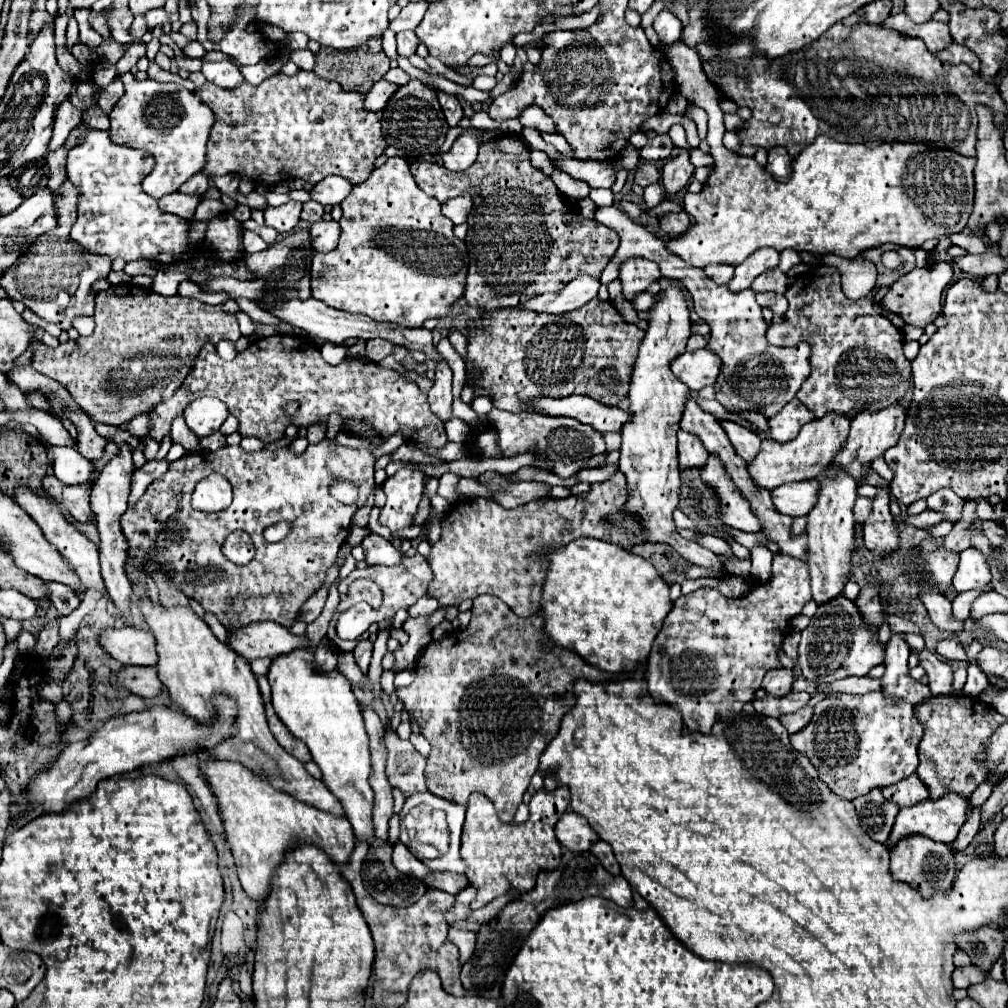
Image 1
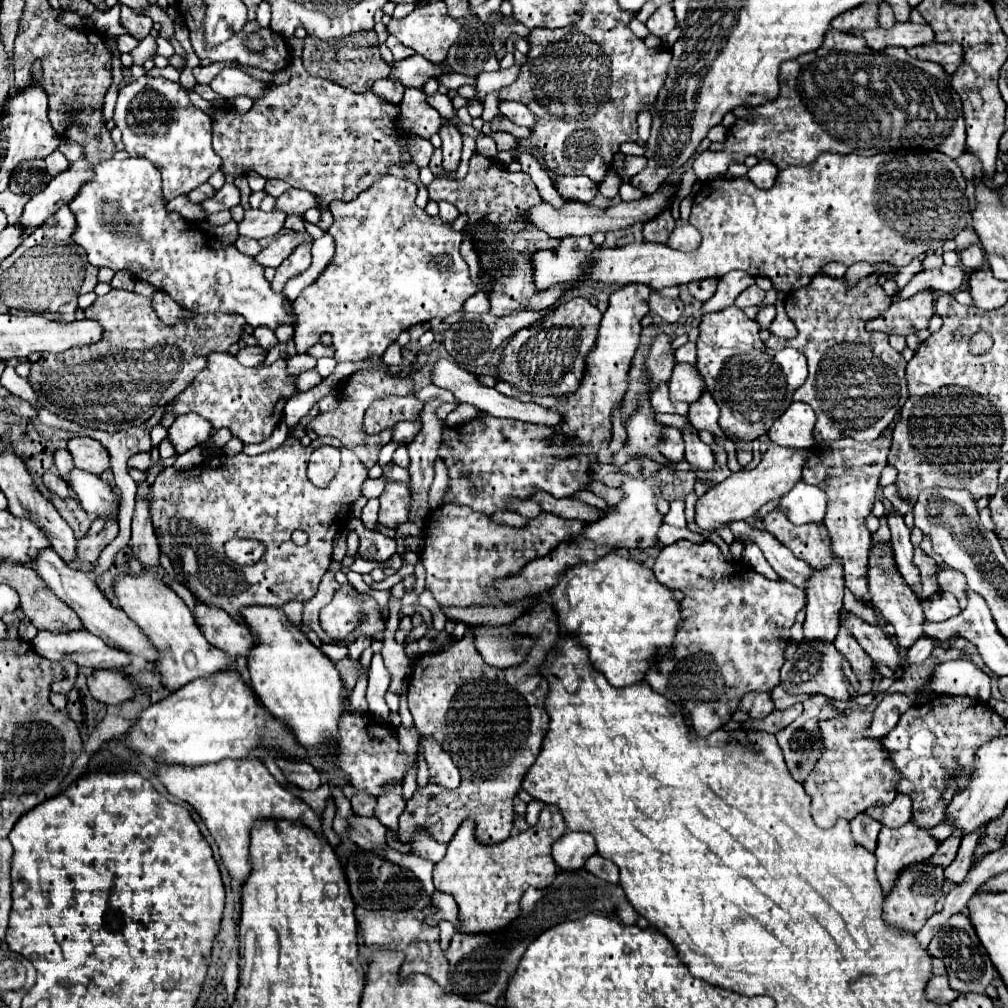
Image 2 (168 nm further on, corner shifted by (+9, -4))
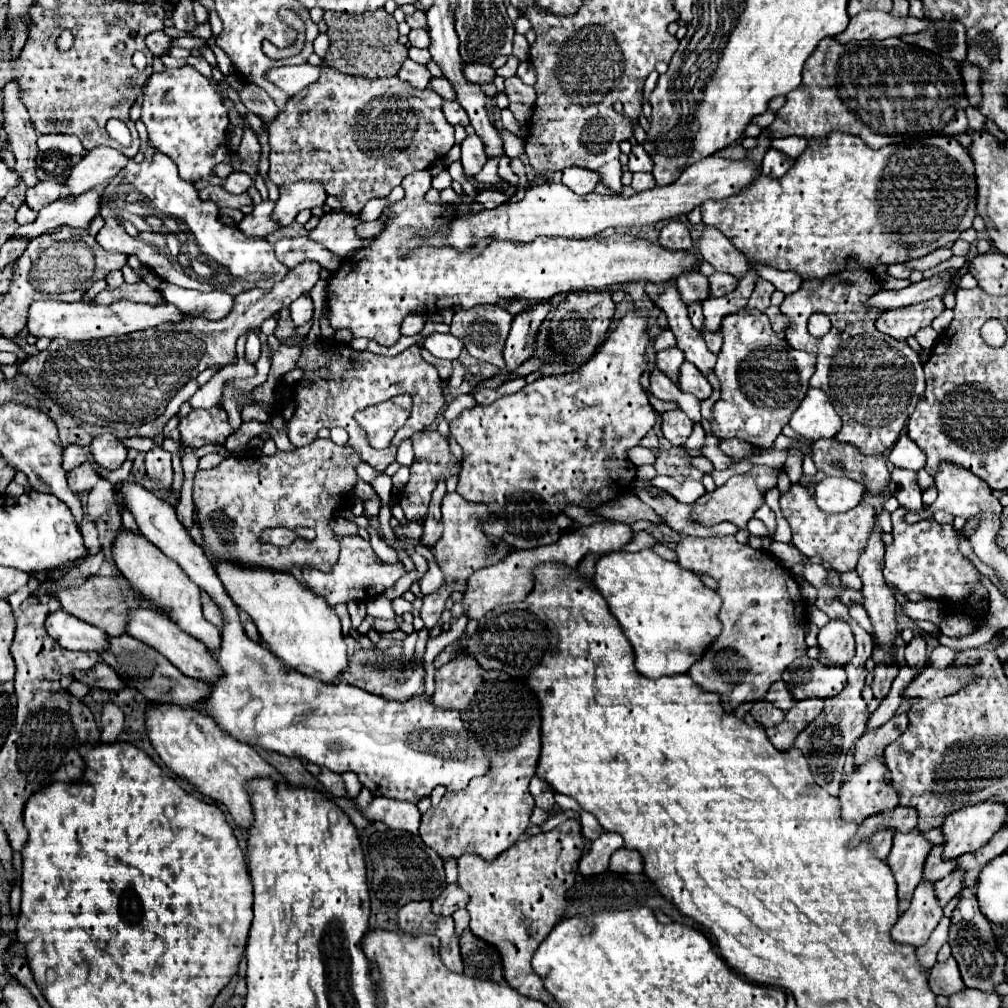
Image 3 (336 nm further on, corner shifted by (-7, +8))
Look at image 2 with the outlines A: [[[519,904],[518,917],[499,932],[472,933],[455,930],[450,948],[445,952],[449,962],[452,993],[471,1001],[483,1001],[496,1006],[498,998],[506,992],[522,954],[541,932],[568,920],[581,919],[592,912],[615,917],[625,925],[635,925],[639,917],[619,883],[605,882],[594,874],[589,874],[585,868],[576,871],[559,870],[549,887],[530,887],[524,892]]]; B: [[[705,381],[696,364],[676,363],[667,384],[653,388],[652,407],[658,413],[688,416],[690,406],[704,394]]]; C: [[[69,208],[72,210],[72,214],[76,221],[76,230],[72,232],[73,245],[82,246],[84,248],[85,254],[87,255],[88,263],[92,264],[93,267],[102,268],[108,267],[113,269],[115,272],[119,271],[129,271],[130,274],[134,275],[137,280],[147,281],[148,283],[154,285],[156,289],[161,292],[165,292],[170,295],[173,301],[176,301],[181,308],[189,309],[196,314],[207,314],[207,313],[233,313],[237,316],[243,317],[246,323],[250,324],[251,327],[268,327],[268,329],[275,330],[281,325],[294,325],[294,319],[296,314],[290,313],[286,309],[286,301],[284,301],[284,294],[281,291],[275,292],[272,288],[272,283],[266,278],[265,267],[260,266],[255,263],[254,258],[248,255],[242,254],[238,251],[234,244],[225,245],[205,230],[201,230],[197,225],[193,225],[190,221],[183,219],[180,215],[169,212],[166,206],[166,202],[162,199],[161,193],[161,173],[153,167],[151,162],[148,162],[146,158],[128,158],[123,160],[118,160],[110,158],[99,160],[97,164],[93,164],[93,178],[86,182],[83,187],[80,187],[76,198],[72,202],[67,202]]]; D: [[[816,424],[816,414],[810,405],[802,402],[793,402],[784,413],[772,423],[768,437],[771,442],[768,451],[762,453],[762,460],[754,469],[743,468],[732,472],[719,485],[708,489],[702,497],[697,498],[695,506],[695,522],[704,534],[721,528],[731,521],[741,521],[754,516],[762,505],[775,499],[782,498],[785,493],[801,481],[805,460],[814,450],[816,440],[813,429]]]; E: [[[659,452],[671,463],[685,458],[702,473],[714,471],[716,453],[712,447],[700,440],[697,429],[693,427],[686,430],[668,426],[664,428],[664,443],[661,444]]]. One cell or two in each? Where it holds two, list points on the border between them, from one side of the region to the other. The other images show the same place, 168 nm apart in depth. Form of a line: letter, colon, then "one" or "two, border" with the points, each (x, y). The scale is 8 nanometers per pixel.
A: one
B: two, border (667, 384), (668, 396), (672, 400), (686, 401), (690, 404)
C: one
D: two, border (771, 442), (773, 441), (782, 446), (813, 448)
E: two, border (682, 430), (684, 444), (685, 457)

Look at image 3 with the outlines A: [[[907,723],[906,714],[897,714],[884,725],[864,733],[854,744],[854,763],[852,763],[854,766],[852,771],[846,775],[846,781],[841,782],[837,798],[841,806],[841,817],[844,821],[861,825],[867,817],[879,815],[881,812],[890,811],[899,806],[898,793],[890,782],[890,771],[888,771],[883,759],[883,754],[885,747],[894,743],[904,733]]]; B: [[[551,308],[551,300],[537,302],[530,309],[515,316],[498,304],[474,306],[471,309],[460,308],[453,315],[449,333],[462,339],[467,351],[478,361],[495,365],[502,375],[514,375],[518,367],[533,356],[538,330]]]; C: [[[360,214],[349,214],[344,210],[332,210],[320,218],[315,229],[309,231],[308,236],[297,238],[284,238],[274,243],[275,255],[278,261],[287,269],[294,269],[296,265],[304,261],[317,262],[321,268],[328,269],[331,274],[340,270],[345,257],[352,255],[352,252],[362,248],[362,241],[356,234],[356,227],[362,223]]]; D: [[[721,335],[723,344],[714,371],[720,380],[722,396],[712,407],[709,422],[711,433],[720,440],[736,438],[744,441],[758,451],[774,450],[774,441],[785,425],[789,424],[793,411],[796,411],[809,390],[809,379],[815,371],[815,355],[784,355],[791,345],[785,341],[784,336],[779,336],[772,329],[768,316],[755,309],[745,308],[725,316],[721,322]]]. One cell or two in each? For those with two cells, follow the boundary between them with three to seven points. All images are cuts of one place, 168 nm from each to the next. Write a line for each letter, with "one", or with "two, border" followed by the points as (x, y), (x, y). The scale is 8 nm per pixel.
A: two, border (882, 758), (874, 757), (868, 759), (861, 765), (853, 768)
B: two, border (513, 316), (501, 353), (504, 368), (500, 370)
C: two, border (307, 237), (325, 246), (343, 258)
D: one

